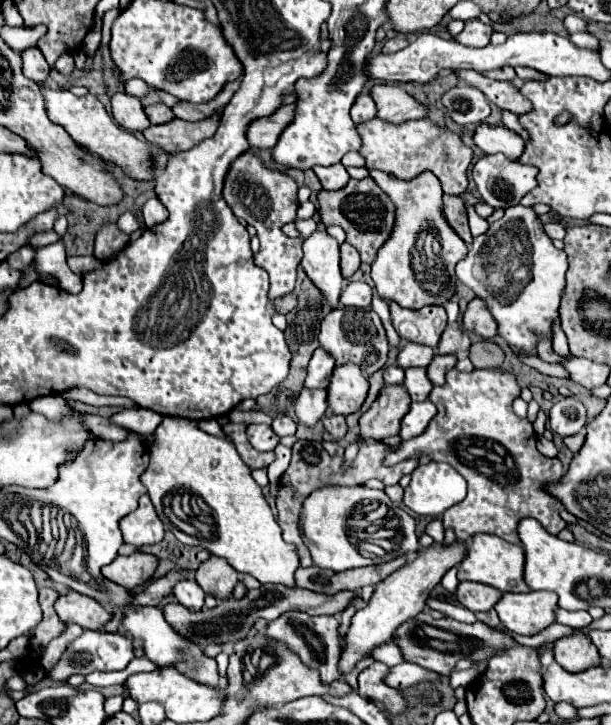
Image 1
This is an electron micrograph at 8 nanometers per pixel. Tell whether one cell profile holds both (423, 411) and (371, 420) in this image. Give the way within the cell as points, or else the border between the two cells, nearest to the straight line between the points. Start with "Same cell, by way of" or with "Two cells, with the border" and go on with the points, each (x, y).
Two cells, with the border (398, 435), (401, 420), (403, 420), (405, 414), (407, 414), (407, 412), (409, 411), (412, 401)

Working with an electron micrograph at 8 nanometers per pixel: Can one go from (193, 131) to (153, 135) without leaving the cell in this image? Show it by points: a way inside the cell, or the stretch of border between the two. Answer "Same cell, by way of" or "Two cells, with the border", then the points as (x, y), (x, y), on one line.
Same cell, by way of (155, 133)

